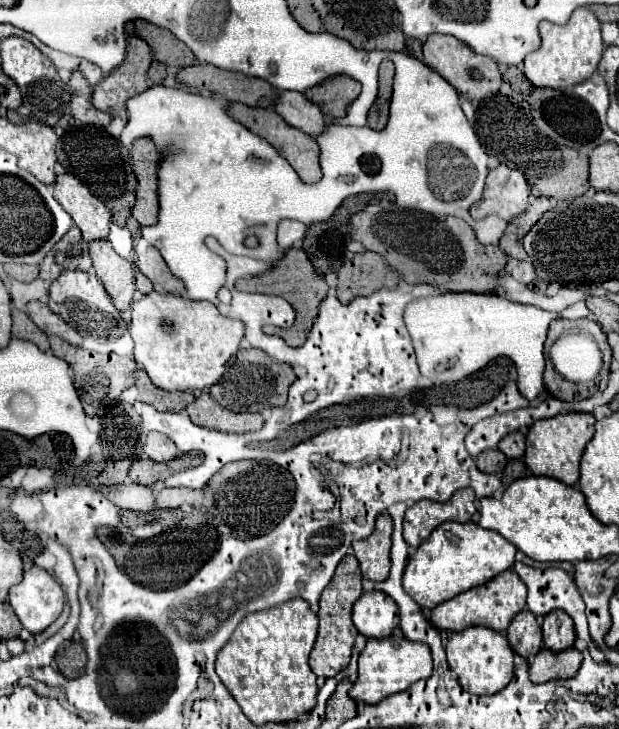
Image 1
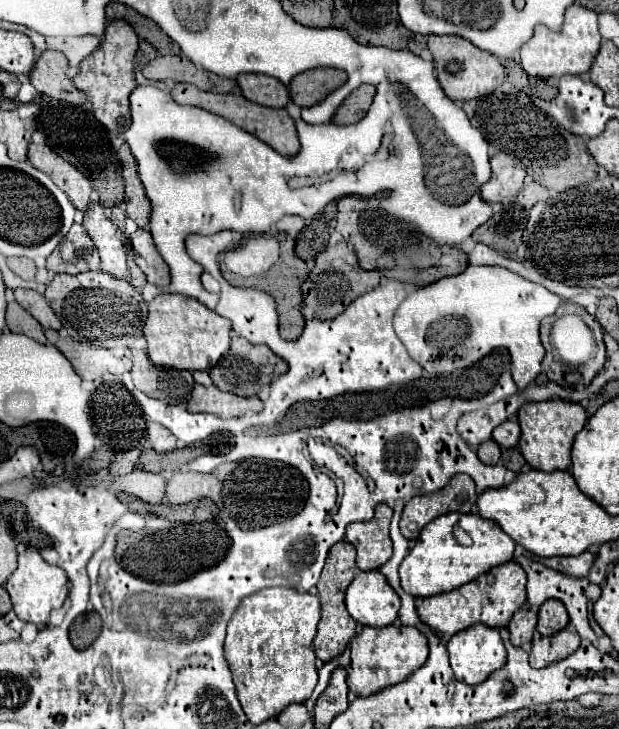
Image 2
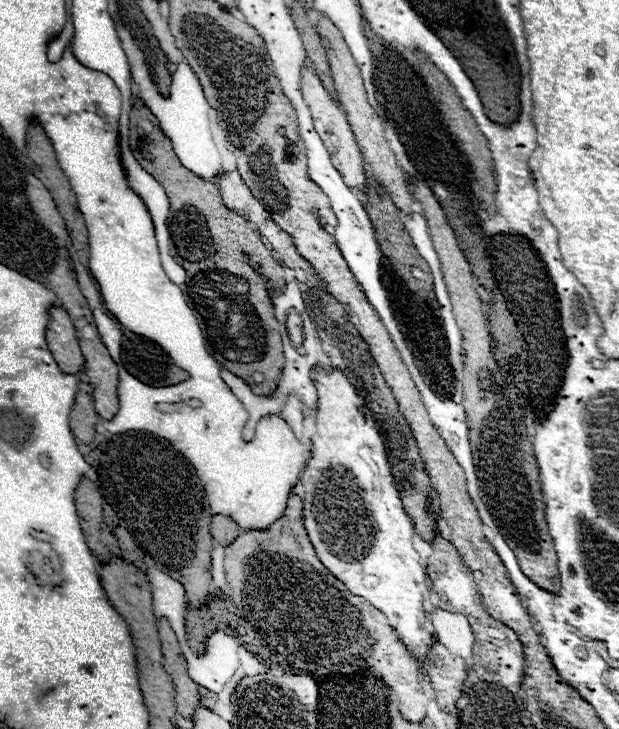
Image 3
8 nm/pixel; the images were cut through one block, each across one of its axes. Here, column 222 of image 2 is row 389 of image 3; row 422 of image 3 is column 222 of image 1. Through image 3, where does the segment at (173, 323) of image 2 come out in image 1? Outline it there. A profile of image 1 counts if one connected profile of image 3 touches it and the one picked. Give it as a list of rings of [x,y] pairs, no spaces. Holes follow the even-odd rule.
[[[150,292],[142,300],[132,304],[130,334],[134,340],[134,360],[144,366],[154,386],[168,392],[194,392],[214,386],[226,372],[226,364],[236,356],[238,344],[244,336],[244,324],[234,318],[226,318],[212,302],[194,302],[182,296],[166,292]]]

